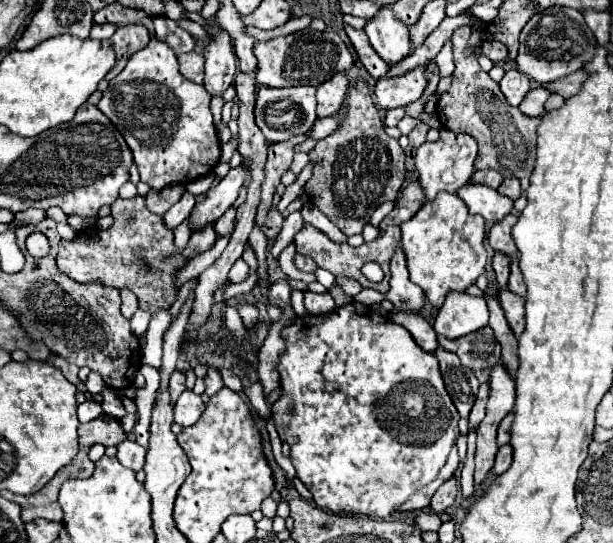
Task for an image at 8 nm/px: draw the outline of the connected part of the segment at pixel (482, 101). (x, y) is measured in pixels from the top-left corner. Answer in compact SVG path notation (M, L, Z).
M468 25L458 27L450 41L452 41L452 59L454 59L454 73L452 85L448 91L440 95L436 113L444 129L454 133L468 133L476 139L480 147L480 159L476 169L496 169L504 177L530 177L536 161L536 127L540 125L542 117L528 117L520 109L512 107L506 97L502 95L498 83L490 79L478 65L476 53L466 57L466 45L472 29Z

